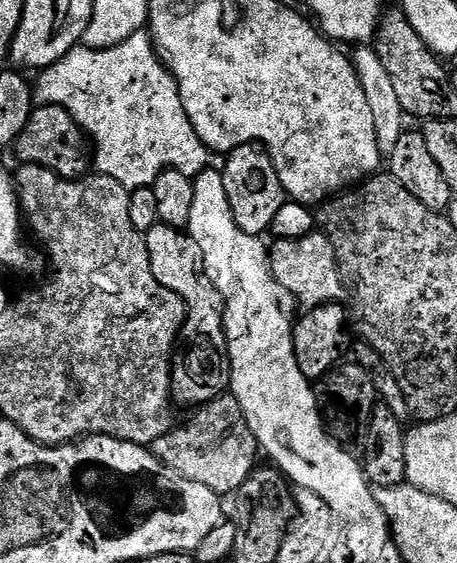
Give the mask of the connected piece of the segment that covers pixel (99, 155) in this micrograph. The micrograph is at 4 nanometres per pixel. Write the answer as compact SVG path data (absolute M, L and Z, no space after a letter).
M148 32L131 35L131 39L123 39L123 43L106 49L89 49L84 43L79 43L67 51L63 59L40 70L38 77L41 78L35 81L36 100L42 105L58 105L68 111L95 150L91 161L96 172L123 183L125 189L148 189L166 169L174 169L192 178L208 169L224 170L225 157L215 155L212 149L207 148L199 139L195 127L191 127L177 80L157 58Z

